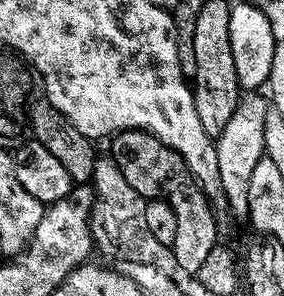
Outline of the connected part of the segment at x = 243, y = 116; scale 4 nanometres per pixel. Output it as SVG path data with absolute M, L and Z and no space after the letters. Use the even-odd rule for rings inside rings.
M246 93L236 105L236 113L224 125L224 133L216 136L216 161L220 161L220 181L228 197L230 213L235 217L249 216L248 181L252 178L252 169L264 158L264 121L268 110L268 99L262 93Z

